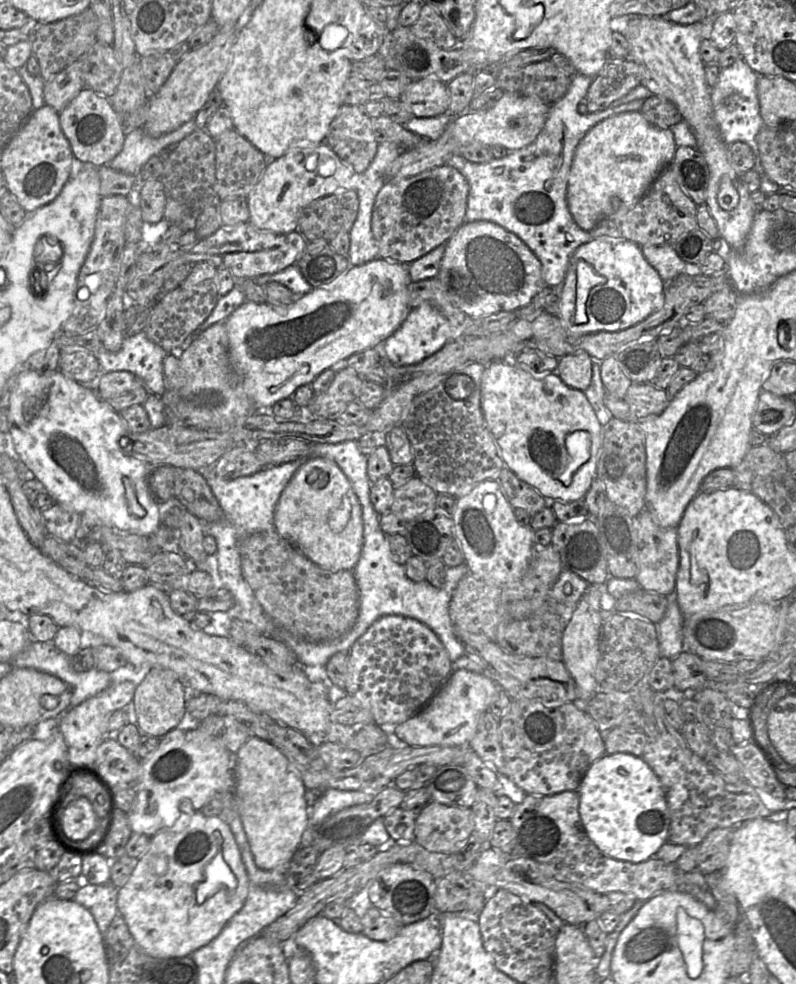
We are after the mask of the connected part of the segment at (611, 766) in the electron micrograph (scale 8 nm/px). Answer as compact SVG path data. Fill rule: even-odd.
M629 753L605 754L585 772L578 788L583 828L594 845L612 859L641 863L655 857L669 839L671 825L666 793L658 776L642 757Z

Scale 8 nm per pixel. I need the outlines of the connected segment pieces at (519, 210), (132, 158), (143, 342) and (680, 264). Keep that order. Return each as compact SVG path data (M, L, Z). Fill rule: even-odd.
M579 73L570 78L567 92L550 105L545 125L531 144L488 163L472 163L459 155L451 156L446 163L460 171L470 185L465 222L490 221L517 235L540 260L542 277L548 287L562 285L573 253L577 247L592 240L591 234L576 224L567 206L568 175L575 149L594 125L616 115L614 107L611 106L600 112L580 114L577 110L578 104L586 97L593 78Z
M192 119L176 130L156 138L149 136L142 128L127 130L122 150L108 165L115 170L138 176L152 156L158 155L163 148L178 143L196 128Z
M141 331L135 335L131 336L126 336L123 343L122 347L119 351L117 352L110 352L102 347L96 352L93 353L93 355L97 358L101 370L101 374L103 373L108 373L108 372L114 372L114 371L127 371L135 376L137 376L144 384L146 389L149 391L149 393L153 395L160 396L162 401L162 395L166 391L166 384L165 384L165 377L164 377L164 370L163 370L163 360L169 353L164 350L162 347L151 341L145 331Z
M672 245L640 246L643 256L667 283L682 274L687 263L681 259Z

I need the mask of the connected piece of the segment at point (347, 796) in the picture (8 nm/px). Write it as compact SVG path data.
M329 788L321 792L313 807L312 825L316 825L327 817L354 805L369 803L378 793L362 791L344 791Z

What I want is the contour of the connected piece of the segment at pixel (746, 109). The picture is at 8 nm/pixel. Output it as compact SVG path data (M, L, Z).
M740 58L732 65L721 69L718 82L713 88L710 88L710 91L714 119L724 142L727 145L735 142L743 142L752 149L755 157L753 170L760 175L759 190L769 196L778 191L779 185L765 173L756 142L757 135L763 127L757 93L758 76L747 62L743 58Z

